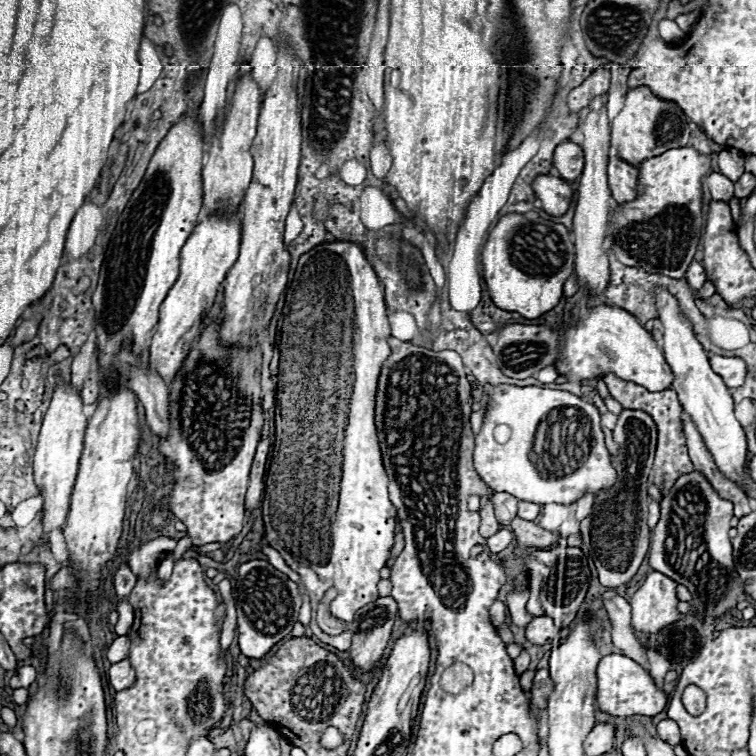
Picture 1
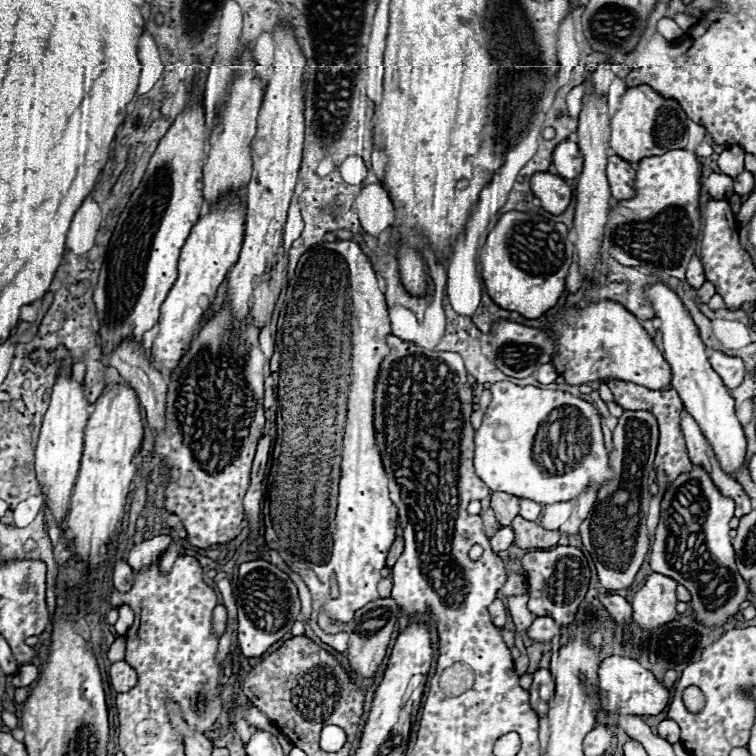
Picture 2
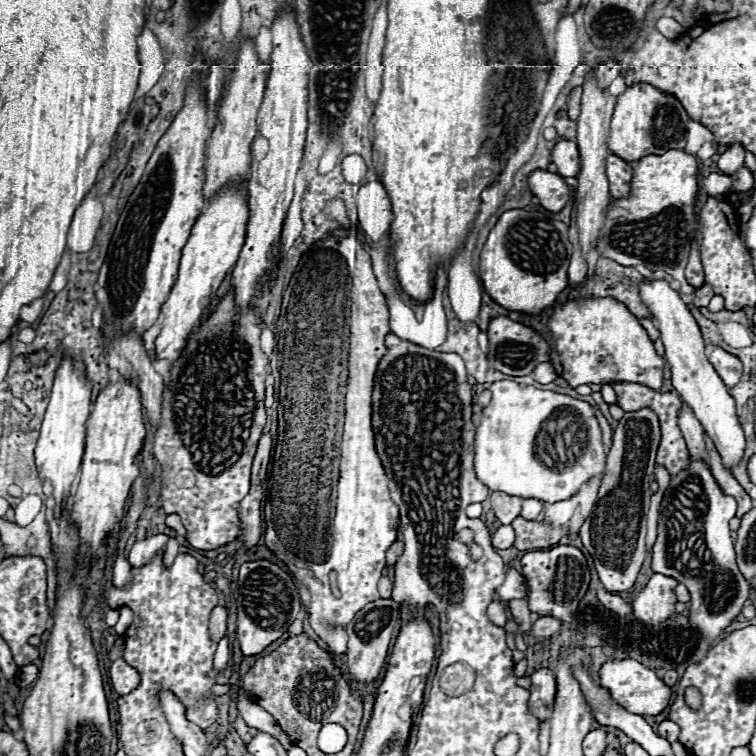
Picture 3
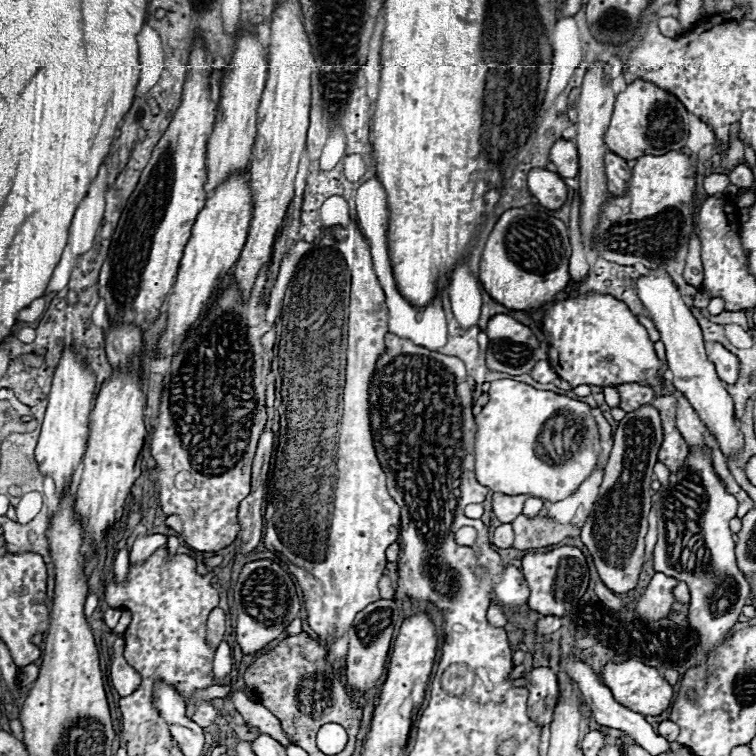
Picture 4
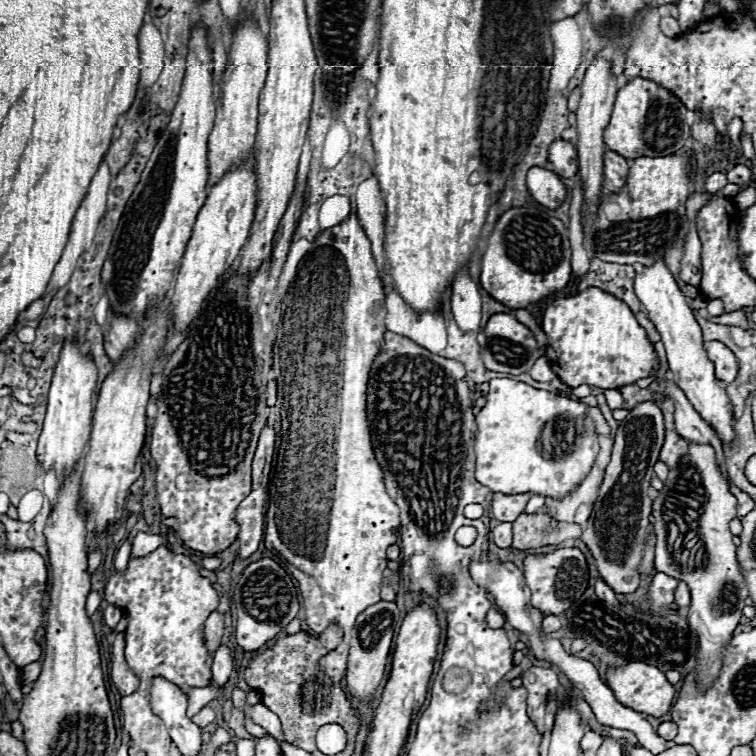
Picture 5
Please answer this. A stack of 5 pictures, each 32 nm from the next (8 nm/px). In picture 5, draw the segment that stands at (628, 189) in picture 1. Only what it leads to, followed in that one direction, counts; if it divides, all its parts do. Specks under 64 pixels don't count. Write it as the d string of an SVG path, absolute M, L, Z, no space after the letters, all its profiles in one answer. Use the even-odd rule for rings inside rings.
M612 150L604 152L604 188L608 192L620 192L622 184L626 184L628 160Z

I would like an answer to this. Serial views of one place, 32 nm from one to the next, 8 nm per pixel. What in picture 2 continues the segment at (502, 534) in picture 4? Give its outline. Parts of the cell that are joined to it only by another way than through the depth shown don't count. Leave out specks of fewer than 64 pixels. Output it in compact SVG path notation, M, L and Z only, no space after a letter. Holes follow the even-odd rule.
M502 526L492 538L490 538L490 544L492 544L492 550L494 552L500 552L500 550L506 550L514 544L514 532L510 526Z

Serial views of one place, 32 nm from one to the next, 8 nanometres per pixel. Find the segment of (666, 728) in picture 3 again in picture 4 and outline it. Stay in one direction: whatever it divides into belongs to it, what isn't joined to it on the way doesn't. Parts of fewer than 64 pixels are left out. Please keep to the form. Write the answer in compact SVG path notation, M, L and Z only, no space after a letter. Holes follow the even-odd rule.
M666 720L666 722L662 722L662 724L658 726L658 734L664 736L668 742L674 742L676 736L678 736L678 726L676 726L674 722Z

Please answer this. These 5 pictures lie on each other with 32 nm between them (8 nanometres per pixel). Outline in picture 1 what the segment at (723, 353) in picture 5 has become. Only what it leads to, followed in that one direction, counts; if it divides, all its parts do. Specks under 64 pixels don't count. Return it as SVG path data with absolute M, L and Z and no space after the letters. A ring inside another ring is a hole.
M712 354L710 364L712 364L714 372L722 376L722 380L728 388L738 388L744 384L746 364L742 358L736 358L736 356L728 358L728 356L720 356L720 354Z

